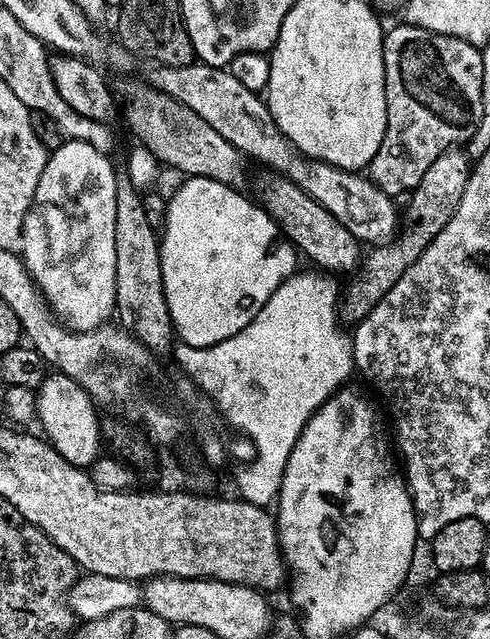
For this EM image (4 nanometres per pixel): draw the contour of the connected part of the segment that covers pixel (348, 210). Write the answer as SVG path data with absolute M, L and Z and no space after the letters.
M146 63L142 73L145 84L153 86L160 93L168 94L173 101L196 111L208 127L213 127L232 147L236 147L247 158L252 157L264 165L268 165L275 174L284 176L296 183L320 207L332 211L354 238L360 243L367 241L367 246L381 245L390 240L400 229L400 209L395 205L391 194L380 191L369 176L352 169L341 169L323 161L313 161L291 143L276 127L276 119L268 111L265 100L259 94L248 91L241 85L229 68L216 65L191 63L189 65L160 65Z

